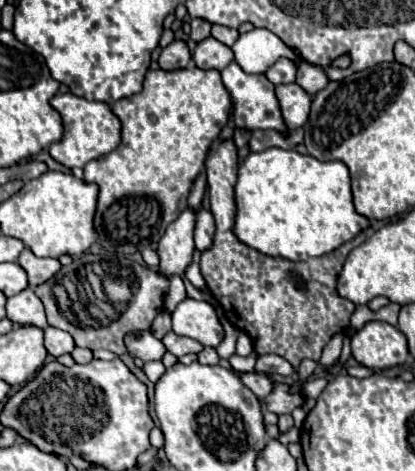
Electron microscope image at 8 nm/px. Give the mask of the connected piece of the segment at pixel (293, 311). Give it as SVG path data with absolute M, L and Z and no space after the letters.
M233 141L217 143L215 149L207 155L205 167L207 167L211 213L215 215L217 229L215 229L215 235L213 235L213 245L201 253L199 269L201 269L201 275L203 275L211 295L221 303L221 307L225 309L227 319L237 329L243 329L249 335L257 355L275 353L275 355L285 357L293 367L297 367L299 361L305 359L305 357L313 359L313 361L319 361L321 351L329 343L329 339L335 333L341 333L343 329L349 327L349 317L351 317L355 305L351 301L339 297L339 293L335 289L335 281L337 281L337 273L341 271L341 265L343 265L347 253L355 245L365 241L365 233L357 235L353 241L341 245L339 249L335 249L335 251L331 251L331 253L327 253L323 257L313 257L313 259L307 259L307 261L287 261L283 257L263 255L257 249L251 249L249 245L243 245L233 233L233 225L235 225L233 187L235 187L235 181L237 181L237 149L235 149L235 143Z

